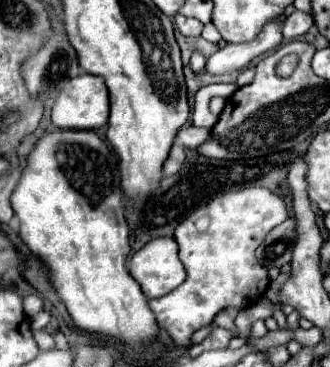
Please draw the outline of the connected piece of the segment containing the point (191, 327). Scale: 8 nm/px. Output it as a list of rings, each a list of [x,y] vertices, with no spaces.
[[[250,187],[250,189],[240,189],[240,191],[230,191],[230,193],[216,195],[206,205],[194,209],[186,217],[186,221],[182,221],[176,227],[174,239],[180,247],[180,261],[186,267],[186,281],[180,287],[176,287],[174,291],[170,291],[168,295],[150,299],[150,309],[154,311],[154,315],[158,319],[158,325],[168,331],[168,335],[172,337],[172,341],[176,345],[188,349],[190,343],[192,343],[192,333],[202,329],[204,325],[210,325],[220,311],[230,309],[230,307],[234,307],[234,309],[252,307],[266,295],[266,289],[270,285],[268,269],[258,263],[256,249],[266,239],[266,235],[276,225],[286,221],[288,217],[290,215],[288,215],[286,201],[280,195],[276,195],[268,189]]]

